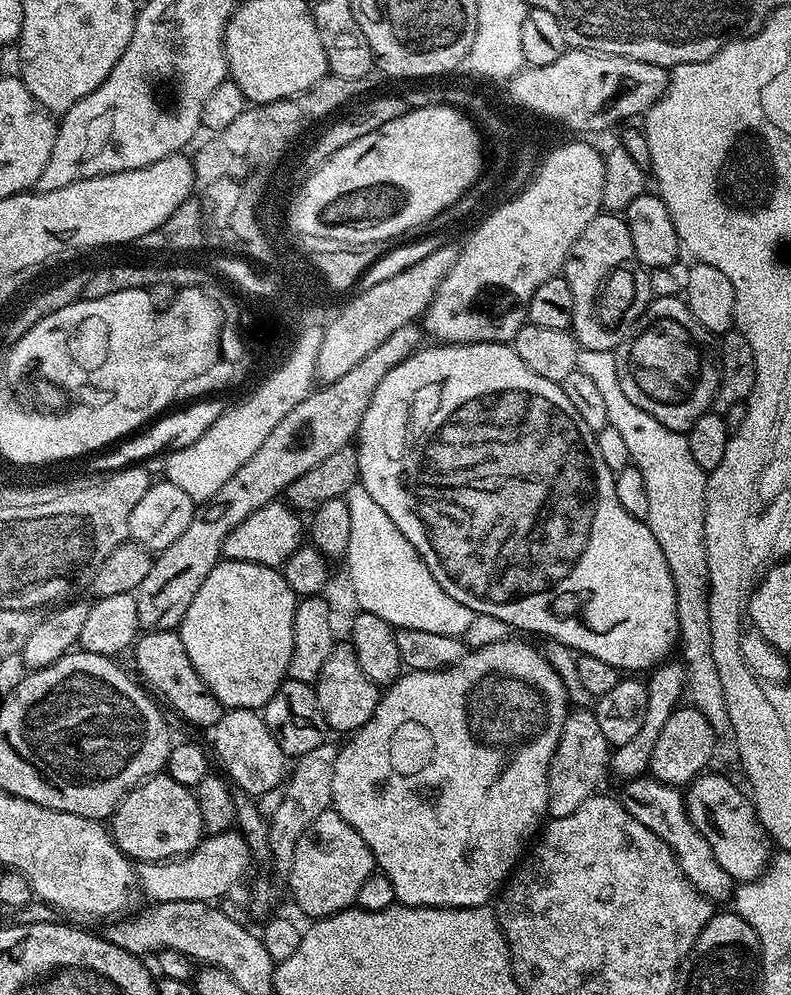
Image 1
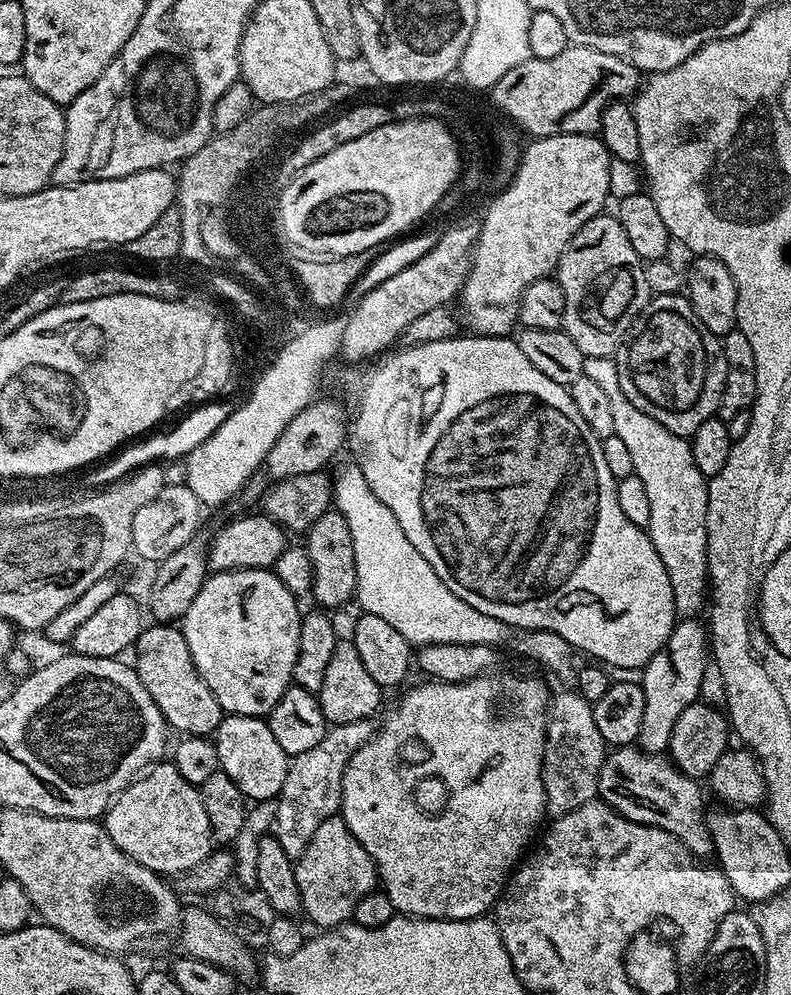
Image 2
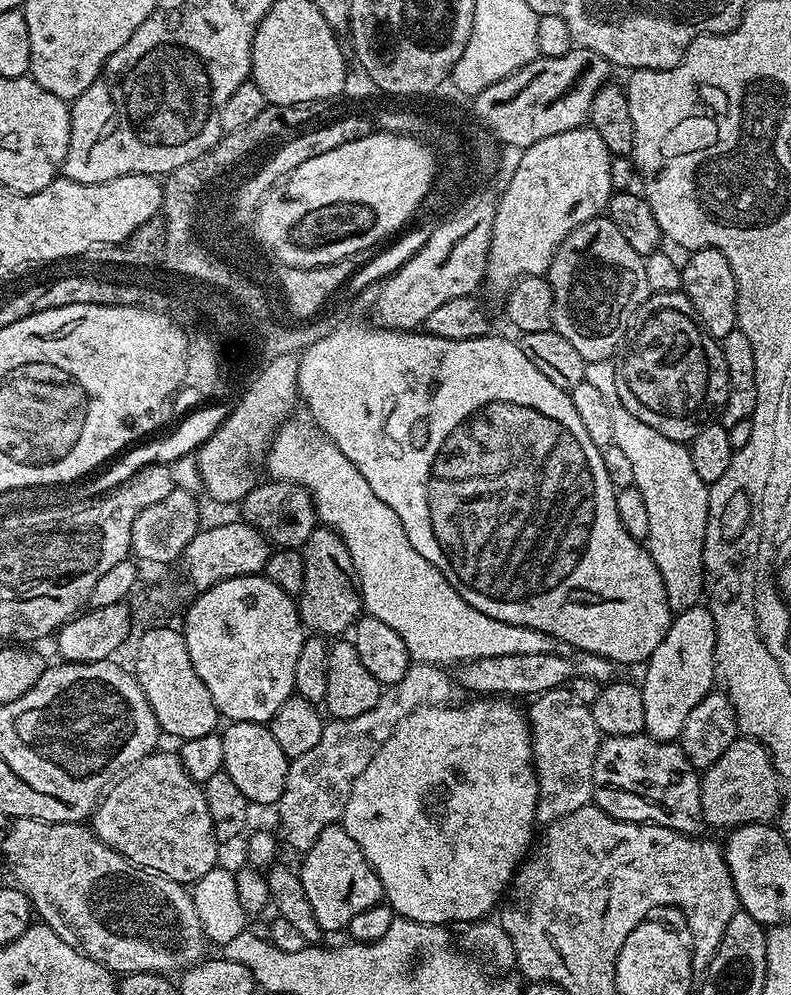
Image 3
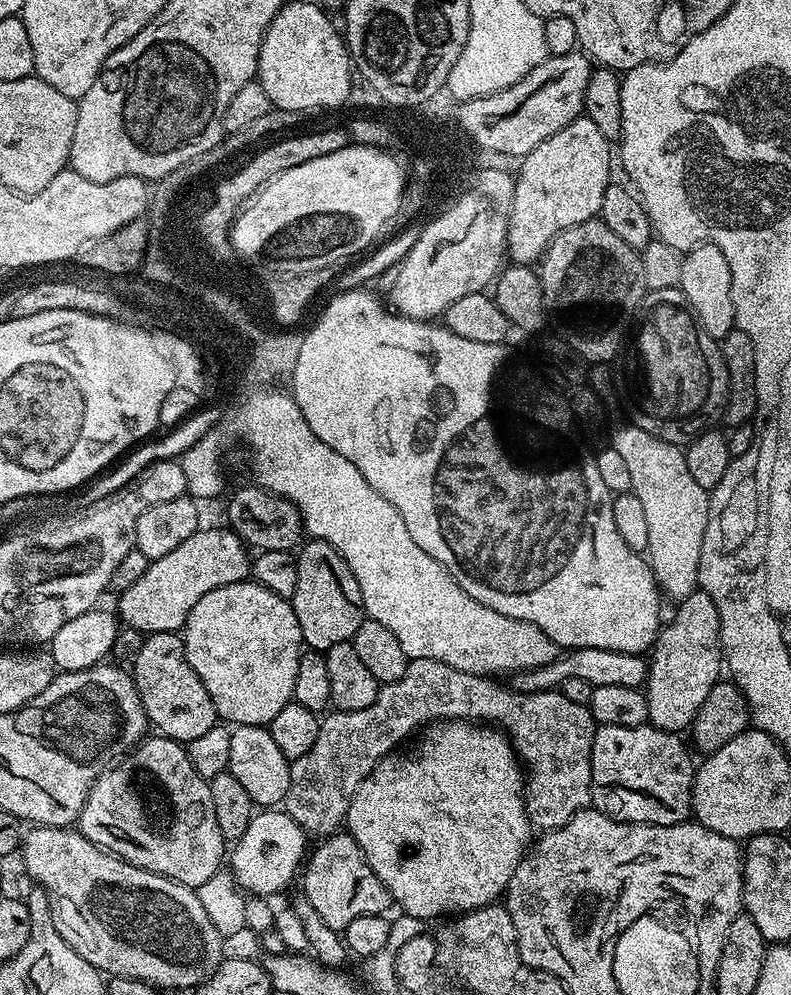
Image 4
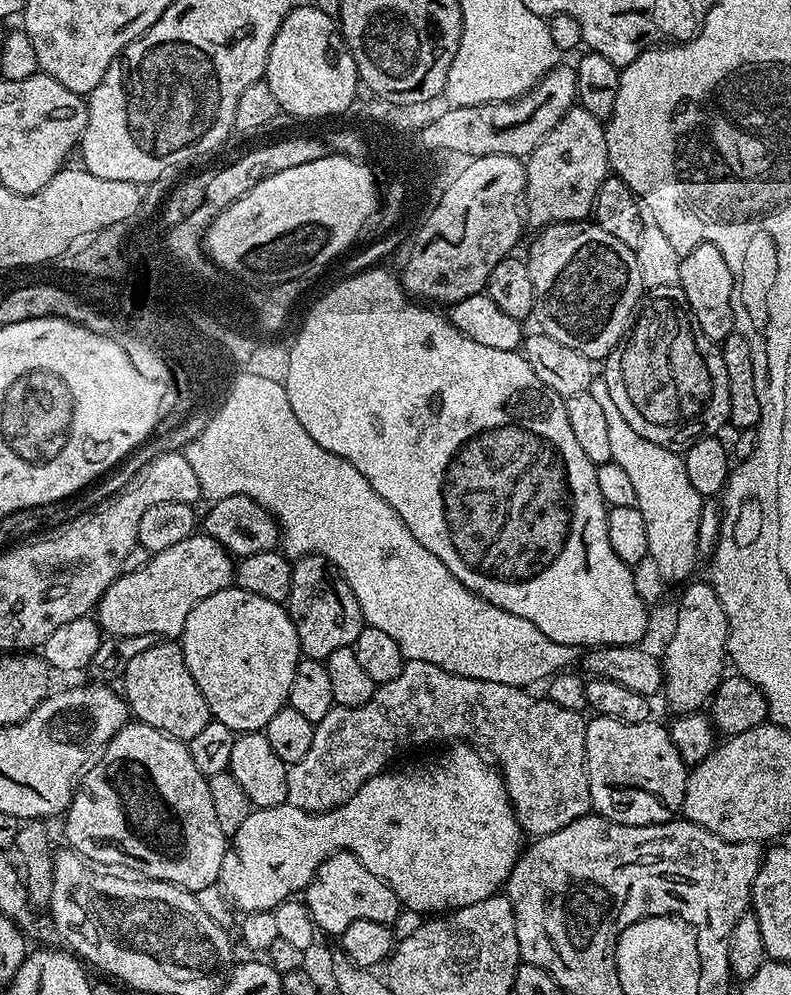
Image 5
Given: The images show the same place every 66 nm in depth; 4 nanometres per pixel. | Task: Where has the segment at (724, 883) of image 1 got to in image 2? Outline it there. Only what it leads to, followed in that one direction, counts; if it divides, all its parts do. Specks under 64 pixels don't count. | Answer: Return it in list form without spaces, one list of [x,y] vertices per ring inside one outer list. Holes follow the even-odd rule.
[[[616,746],[605,755],[596,787],[599,799],[639,824],[666,830],[697,858],[713,855],[704,796],[693,777],[682,774],[667,755],[641,752],[636,746]]]

